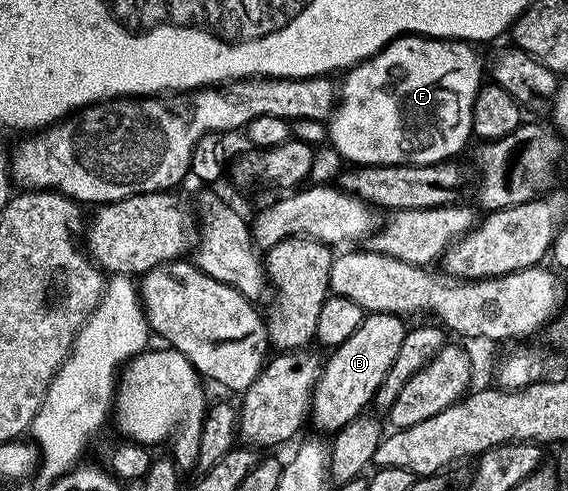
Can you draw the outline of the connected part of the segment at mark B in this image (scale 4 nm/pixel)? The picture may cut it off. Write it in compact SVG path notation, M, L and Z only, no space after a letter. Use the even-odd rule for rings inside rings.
M367 314L360 329L348 337L338 347L329 352L330 360L325 360L322 376L314 387L314 397L310 401L309 418L312 427L318 431L333 433L339 431L348 421L363 414L371 406L371 399L376 393L389 367L396 359L400 345L408 327L397 315Z

